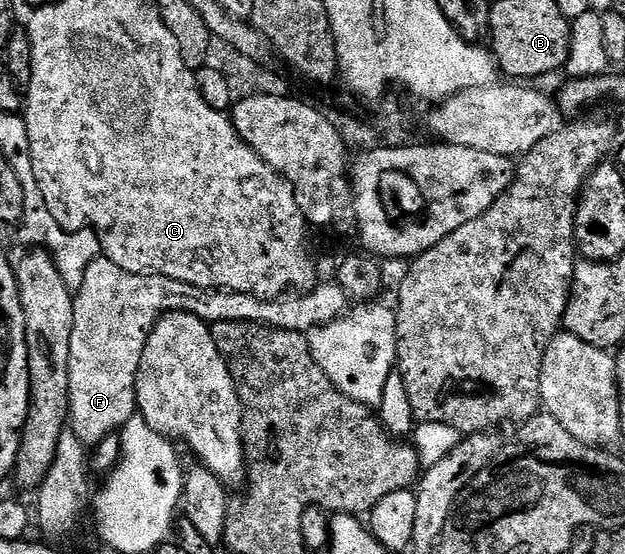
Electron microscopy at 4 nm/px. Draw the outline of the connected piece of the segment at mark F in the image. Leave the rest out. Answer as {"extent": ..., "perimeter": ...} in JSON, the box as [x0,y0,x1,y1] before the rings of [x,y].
{"extent":[69,255,166,447],"perimeter":[[[103,255],[95,258],[91,267],[87,267],[87,276],[83,279],[83,287],[75,291],[73,306],[75,307],[75,323],[71,331],[71,371],[69,372],[69,415],[71,430],[86,447],[96,447],[101,441],[114,436],[137,413],[137,376],[139,363],[143,359],[143,347],[147,347],[147,339],[151,331],[157,326],[158,319],[166,312],[165,289],[162,278],[156,275],[142,275],[123,271],[115,263],[111,263]]]}

